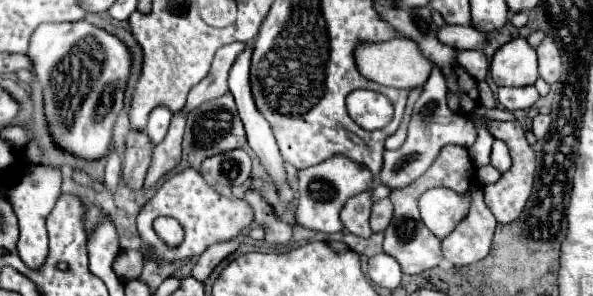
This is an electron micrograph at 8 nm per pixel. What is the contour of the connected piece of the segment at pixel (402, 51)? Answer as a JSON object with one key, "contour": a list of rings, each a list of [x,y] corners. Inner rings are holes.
{"contour":[[[392,38],[386,42],[378,42],[378,44],[362,44],[356,48],[356,62],[358,62],[358,70],[362,72],[362,76],[366,76],[368,80],[382,84],[382,86],[392,86],[392,88],[416,88],[416,86],[424,86],[424,82],[430,76],[430,60],[424,58],[424,54],[418,50],[418,44],[414,40],[408,38]]]}

